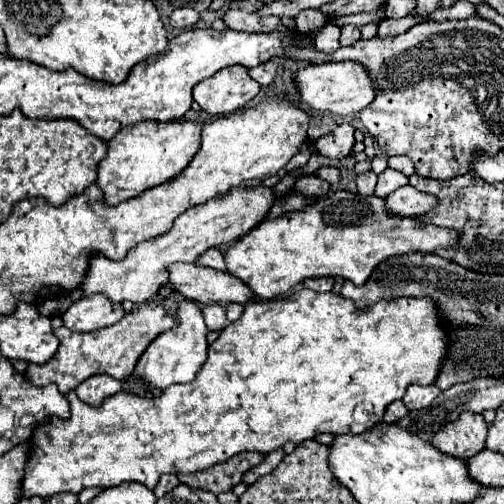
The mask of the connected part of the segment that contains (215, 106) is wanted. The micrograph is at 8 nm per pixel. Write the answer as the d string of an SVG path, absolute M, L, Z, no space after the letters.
M231 65L203 79L193 89L193 99L209 115L227 115L245 107L257 93L259 83L253 81L241 65Z

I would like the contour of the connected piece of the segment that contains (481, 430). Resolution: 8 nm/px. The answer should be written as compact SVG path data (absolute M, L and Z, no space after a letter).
M463 411L455 421L451 421L447 427L435 433L431 443L443 453L467 461L485 447L485 439L487 423L483 415Z

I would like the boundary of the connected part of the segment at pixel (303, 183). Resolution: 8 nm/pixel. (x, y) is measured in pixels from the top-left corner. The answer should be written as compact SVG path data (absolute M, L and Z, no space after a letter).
M305 175L295 183L295 191L307 195L307 197L325 197L329 191L329 183L315 177L315 175Z

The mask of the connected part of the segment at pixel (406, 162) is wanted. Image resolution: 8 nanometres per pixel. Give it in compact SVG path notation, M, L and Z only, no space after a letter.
M391 157L391 169L397 169L397 171L401 171L407 177L411 177L415 173L409 157Z

